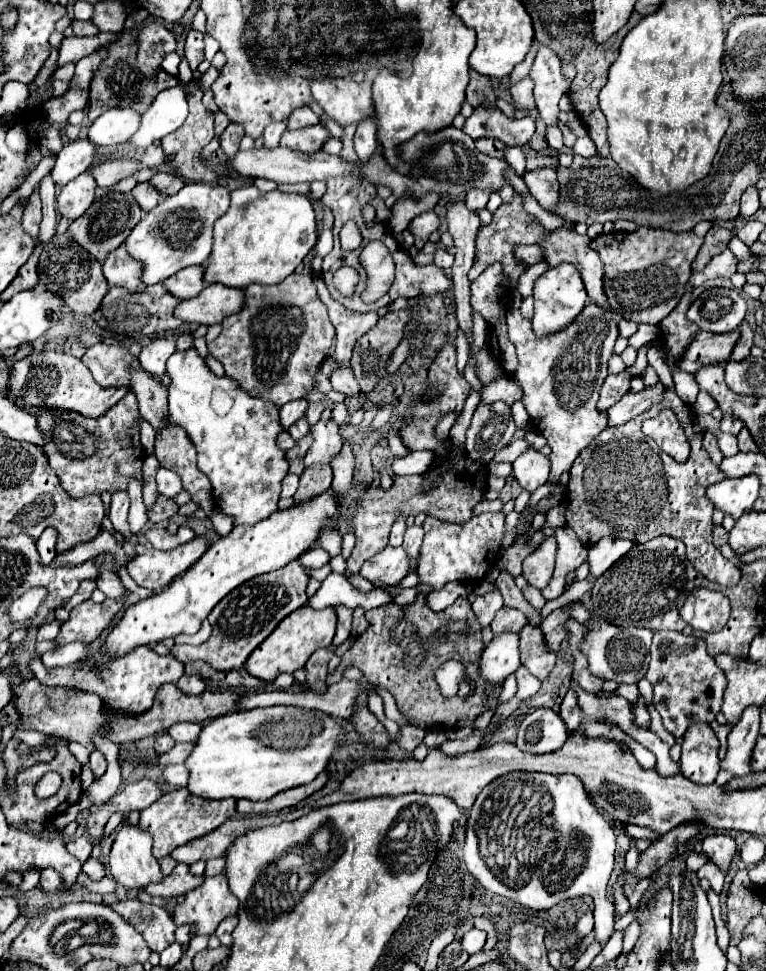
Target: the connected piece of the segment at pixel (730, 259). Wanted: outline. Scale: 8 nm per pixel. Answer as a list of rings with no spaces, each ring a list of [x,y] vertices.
[[[727,248],[727,250],[723,250],[721,254],[713,256],[711,262],[705,266],[703,272],[695,272],[695,274],[689,278],[689,282],[691,282],[693,286],[701,286],[705,280],[717,277],[731,278],[735,272],[737,272],[737,258],[735,258],[733,252]]]

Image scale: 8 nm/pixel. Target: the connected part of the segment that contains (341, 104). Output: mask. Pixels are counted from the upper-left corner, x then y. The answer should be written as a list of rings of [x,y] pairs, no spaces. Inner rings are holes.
[[[339,78],[339,82],[311,82],[315,102],[339,126],[359,126],[363,120],[375,120],[375,104],[371,98],[371,80],[353,82]]]

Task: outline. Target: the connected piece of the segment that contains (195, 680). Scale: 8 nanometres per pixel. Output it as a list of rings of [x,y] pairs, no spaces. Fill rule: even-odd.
[[[183,676],[179,682],[177,682],[177,688],[185,694],[191,694],[191,696],[199,696],[201,692],[205,692],[205,682],[199,678],[199,676]]]

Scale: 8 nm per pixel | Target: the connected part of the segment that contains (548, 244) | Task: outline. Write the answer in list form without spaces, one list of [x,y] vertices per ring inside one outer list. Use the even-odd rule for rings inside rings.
[[[555,230],[541,242],[541,246],[545,250],[545,260],[551,268],[563,262],[573,264],[581,272],[591,302],[605,310],[611,310],[603,284],[603,262],[599,260],[599,254],[589,248],[589,242],[591,240],[587,238],[587,234],[579,236],[577,232],[567,234],[567,230]]]

